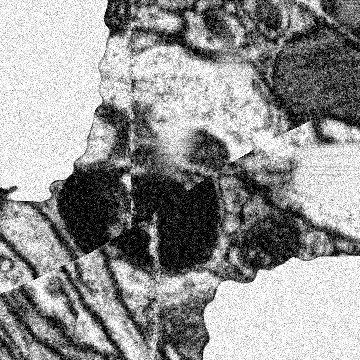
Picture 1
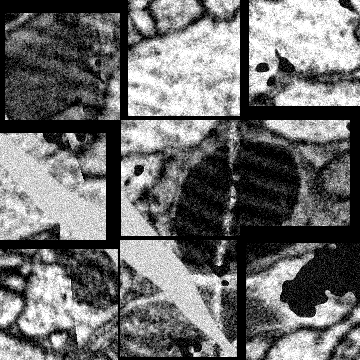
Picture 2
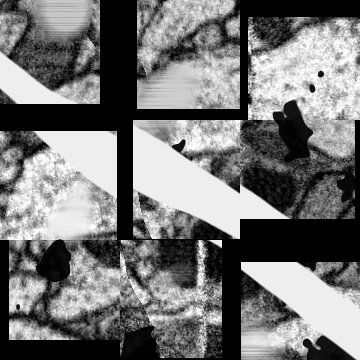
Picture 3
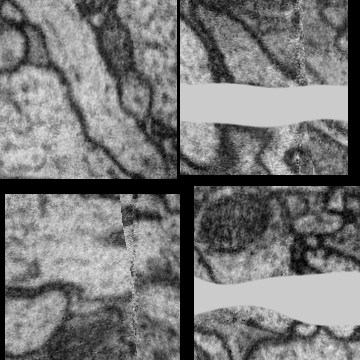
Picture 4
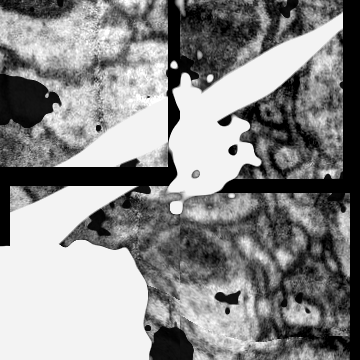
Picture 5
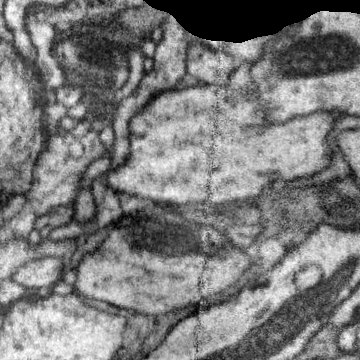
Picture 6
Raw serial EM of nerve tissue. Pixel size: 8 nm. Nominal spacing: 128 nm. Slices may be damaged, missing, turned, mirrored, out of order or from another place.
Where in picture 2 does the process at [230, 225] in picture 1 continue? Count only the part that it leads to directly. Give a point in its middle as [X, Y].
[161, 224]

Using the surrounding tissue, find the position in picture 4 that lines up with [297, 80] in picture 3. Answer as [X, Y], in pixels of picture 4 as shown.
[93, 237]

